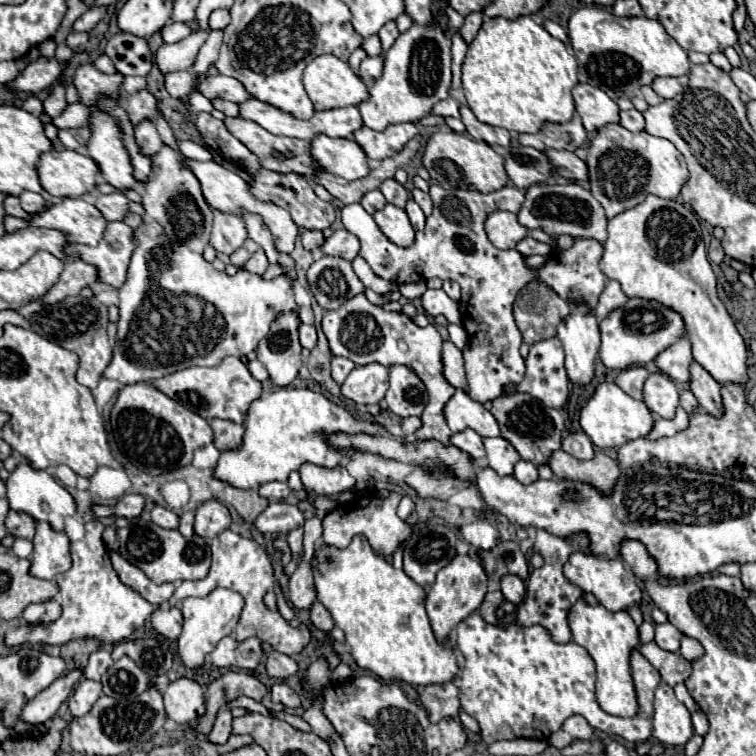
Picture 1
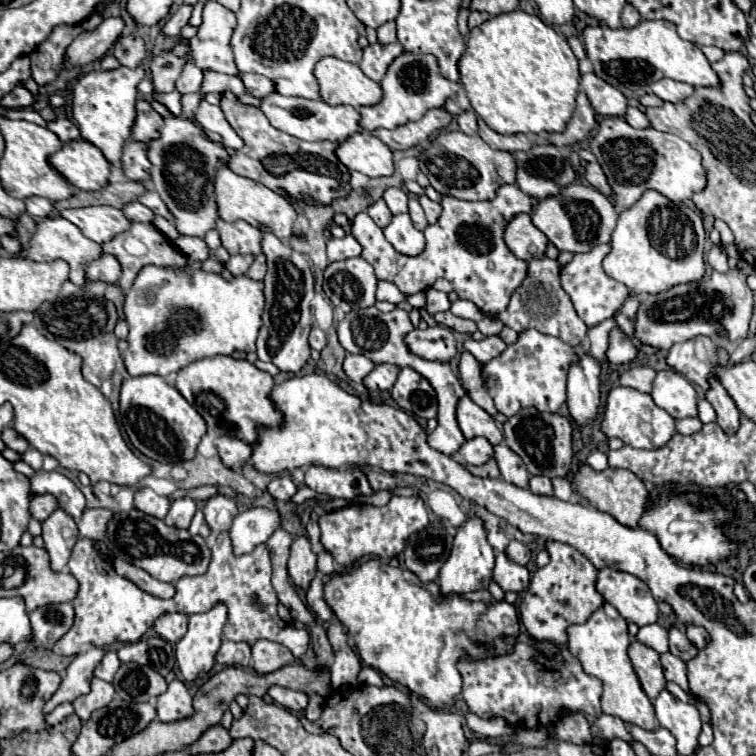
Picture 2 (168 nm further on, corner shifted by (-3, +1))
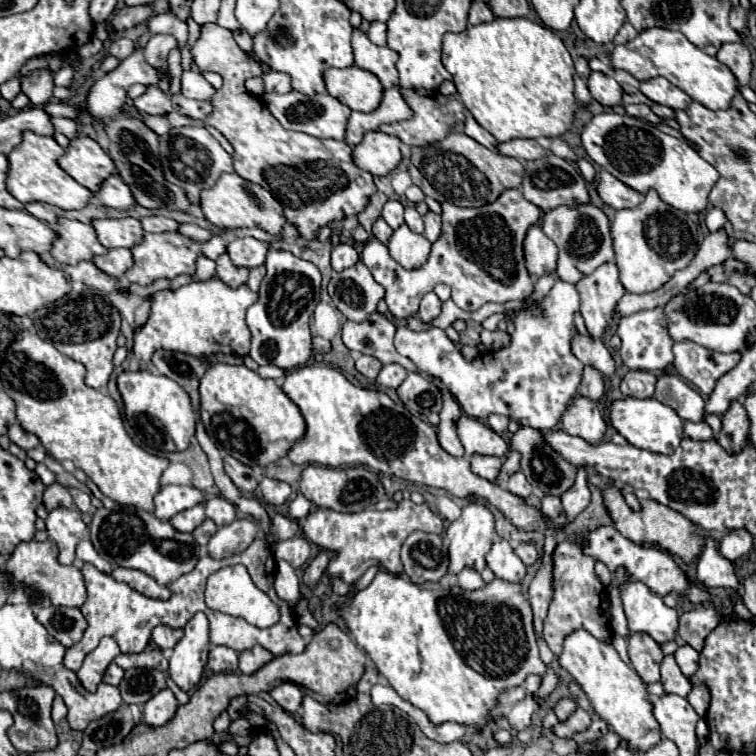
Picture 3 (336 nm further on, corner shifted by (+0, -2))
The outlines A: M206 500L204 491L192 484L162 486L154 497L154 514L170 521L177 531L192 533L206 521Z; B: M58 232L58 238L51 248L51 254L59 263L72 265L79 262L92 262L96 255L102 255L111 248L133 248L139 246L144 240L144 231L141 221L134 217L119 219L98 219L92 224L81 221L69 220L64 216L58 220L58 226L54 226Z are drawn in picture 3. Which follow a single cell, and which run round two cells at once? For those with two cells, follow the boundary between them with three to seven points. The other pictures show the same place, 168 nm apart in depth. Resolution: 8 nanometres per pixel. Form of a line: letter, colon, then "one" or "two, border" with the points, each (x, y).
A: two, border (203, 504), (195, 504), (181, 510), (170, 520)
B: two, border (92, 224), (96, 236), (108, 248)

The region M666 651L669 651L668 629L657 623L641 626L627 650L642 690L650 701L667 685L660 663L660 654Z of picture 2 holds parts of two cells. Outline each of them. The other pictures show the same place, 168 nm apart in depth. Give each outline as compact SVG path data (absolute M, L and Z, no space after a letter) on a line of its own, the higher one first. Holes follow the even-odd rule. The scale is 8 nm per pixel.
M657 623L641 626L632 640L641 642L659 654L669 651L668 629Z
M631 641L627 654L634 667L634 672L638 676L638 681L642 690L650 701L657 698L661 690L665 690L667 685L666 677L660 663L660 654L644 646L641 642Z

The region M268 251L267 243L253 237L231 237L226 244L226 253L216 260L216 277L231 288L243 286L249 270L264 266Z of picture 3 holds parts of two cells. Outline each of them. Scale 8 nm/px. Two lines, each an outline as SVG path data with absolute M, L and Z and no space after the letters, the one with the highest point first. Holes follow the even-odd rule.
M250 236L231 237L226 244L226 253L228 253L231 261L237 267L245 267L249 270L264 266L268 251L270 251L270 247L267 243Z
M223 253L216 260L216 277L219 277L225 285L236 288L246 284L249 275L249 269L237 267L229 257L228 253Z

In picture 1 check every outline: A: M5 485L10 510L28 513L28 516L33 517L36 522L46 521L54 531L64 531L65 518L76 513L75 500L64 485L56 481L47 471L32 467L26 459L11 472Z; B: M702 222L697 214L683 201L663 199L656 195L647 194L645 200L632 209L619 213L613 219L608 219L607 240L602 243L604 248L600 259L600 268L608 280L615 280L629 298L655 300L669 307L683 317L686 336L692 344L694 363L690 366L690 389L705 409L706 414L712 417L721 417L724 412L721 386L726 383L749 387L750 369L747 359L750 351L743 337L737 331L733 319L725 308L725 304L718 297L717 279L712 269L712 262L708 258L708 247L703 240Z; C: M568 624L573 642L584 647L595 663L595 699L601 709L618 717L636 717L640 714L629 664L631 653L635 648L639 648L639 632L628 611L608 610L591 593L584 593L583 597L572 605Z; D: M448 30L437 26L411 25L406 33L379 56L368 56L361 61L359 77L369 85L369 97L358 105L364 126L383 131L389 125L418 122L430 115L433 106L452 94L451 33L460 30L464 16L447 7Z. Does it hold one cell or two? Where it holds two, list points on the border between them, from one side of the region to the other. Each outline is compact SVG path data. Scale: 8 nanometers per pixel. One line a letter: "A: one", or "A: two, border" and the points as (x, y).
A: one
B: two, border (694, 362), (698, 362), (721, 385)
C: one
D: two, border (383, 53), (382, 72), (380, 77), (370, 86)

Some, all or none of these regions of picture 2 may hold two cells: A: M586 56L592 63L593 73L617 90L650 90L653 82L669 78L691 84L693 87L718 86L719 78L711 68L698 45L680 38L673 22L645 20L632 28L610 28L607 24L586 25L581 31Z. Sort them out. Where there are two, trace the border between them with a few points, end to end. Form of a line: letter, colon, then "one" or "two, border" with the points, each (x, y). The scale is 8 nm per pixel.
A: one

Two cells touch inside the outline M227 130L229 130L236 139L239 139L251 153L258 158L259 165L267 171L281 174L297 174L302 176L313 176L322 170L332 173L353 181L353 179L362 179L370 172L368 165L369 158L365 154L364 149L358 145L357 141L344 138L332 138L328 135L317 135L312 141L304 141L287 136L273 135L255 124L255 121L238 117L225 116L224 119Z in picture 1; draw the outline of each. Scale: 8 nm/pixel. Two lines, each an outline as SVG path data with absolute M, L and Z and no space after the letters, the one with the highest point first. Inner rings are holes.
M225 116L224 122L227 130L236 139L239 139L247 149L250 149L251 153L255 154L259 165L263 166L263 169L273 171L274 173L294 173L302 176L313 176L322 172L322 168L320 168L318 163L312 160L311 142L287 136L273 135L273 133L269 133L269 131L263 129L261 125L255 124L255 121L243 119L240 116L235 118Z
M320 134L310 142L312 160L327 173L348 181L362 179L369 174L369 158L354 138L332 138Z

